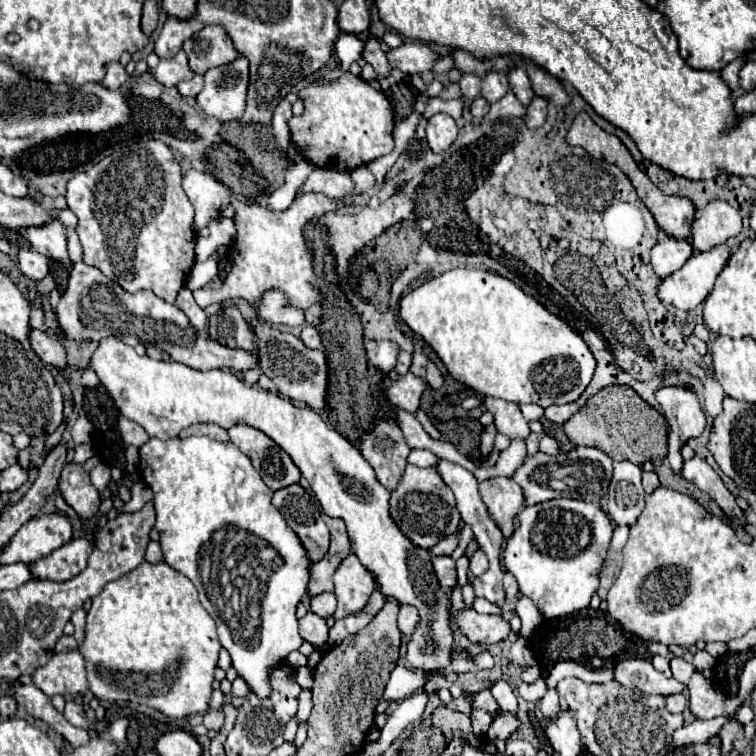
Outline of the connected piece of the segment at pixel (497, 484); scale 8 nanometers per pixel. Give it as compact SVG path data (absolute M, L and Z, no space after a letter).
M492 477L480 483L480 495L508 539L510 531L514 531L516 515L522 509L522 489L510 477Z

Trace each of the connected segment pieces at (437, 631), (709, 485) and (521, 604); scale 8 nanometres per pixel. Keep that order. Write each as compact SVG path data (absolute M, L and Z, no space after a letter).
M116 337L98 343L88 367L108 389L118 411L142 425L150 437L166 441L194 423L216 423L224 429L244 423L266 433L292 457L302 477L308 479L324 513L344 519L352 553L374 573L380 591L402 605L410 603L418 607L422 623L408 643L408 665L420 671L434 671L448 665L452 653L450 599L438 585L430 553L410 543L398 531L388 513L390 491L376 479L374 469L366 463L358 447L328 427L314 409L300 409L290 399L252 387L224 369L196 371L176 361L156 361L148 355L138 355L134 347Z
M690 459L684 461L684 469L682 469L682 477L686 481L692 481L696 487L700 487L704 493L708 493L718 505L720 509L730 515L730 517L738 517L742 525L746 525L746 517L744 511L738 507L734 495L728 491L728 487L724 485L724 481L720 479L720 475L704 461L704 459Z
M520 597L518 599L518 603L516 603L516 615L520 617L520 621L522 621L522 629L520 629L520 637L530 637L532 633L534 633L534 629L542 623L542 615L540 615L540 611L534 607L534 603L530 603L530 599L526 599L526 597Z

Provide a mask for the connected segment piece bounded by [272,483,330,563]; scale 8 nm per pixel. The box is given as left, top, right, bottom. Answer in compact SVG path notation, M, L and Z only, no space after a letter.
M294 483L274 493L272 505L282 513L290 529L298 535L300 543L306 549L308 561L320 561L320 557L326 555L330 533L314 503L314 497L298 483Z

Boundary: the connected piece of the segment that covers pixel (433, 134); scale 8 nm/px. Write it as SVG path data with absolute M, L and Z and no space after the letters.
M438 113L430 119L428 129L426 129L426 143L434 153L446 151L458 135L458 125L450 115Z

